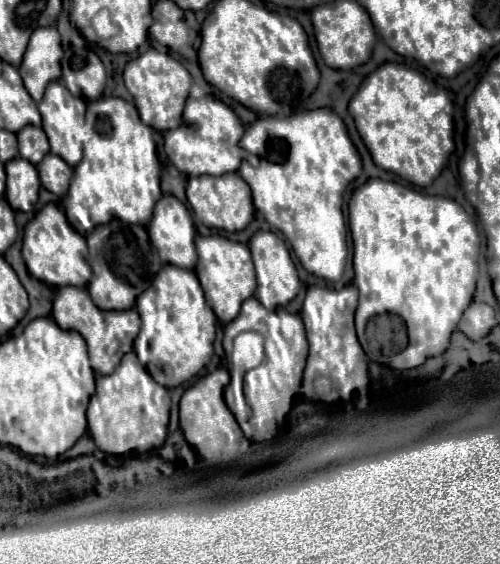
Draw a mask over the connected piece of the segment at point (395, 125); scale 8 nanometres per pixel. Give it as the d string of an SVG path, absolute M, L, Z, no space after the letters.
M386 62L380 68L376 68L366 82L360 86L360 90L350 100L350 114L356 122L356 128L368 146L372 160L378 168L390 170L408 182L416 186L430 186L434 178L438 177L448 156L454 152L454 140L452 140L452 100L448 93L432 92L430 82L418 74L416 70L396 62Z

